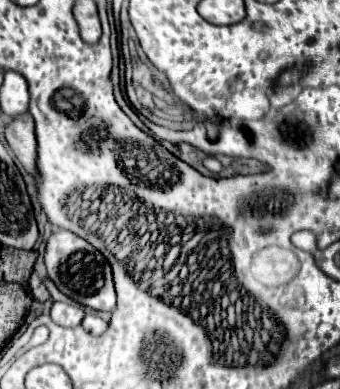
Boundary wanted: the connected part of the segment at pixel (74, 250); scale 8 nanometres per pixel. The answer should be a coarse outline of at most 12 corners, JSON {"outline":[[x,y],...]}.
{"outline":[[72,231],[46,243],[48,277],[96,311],[116,309],[112,267]]}

